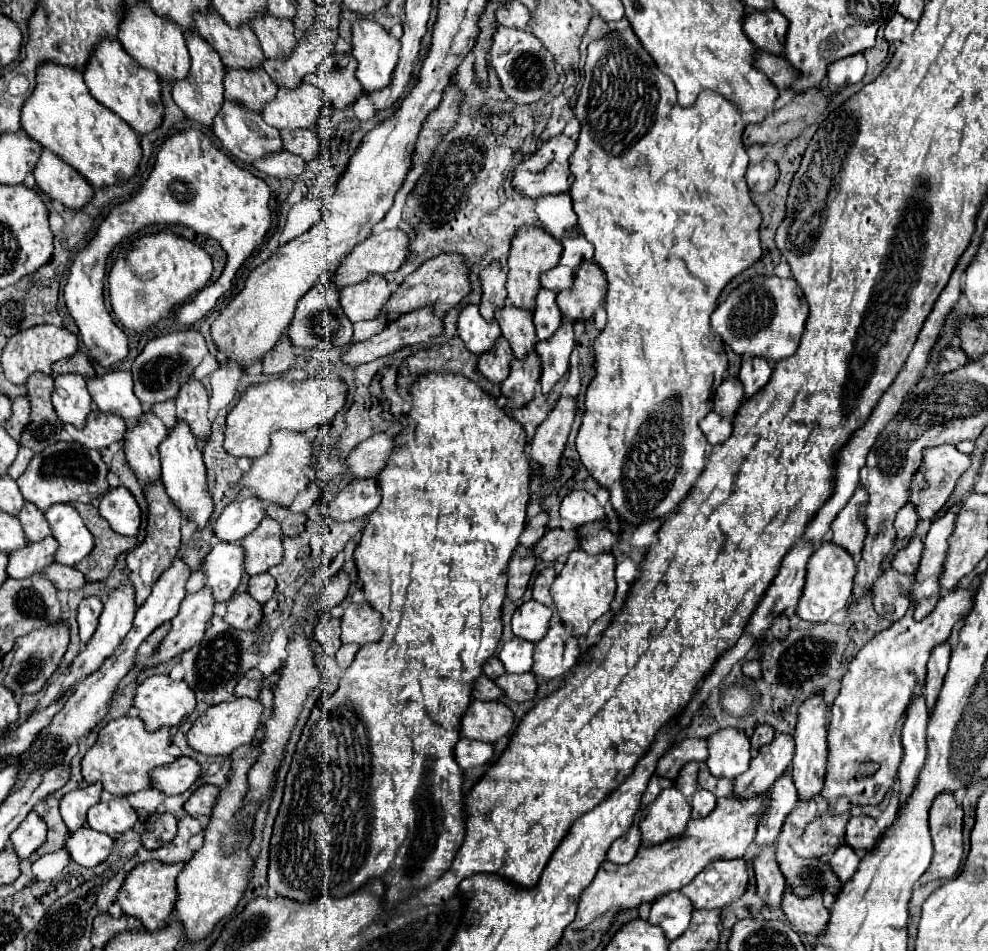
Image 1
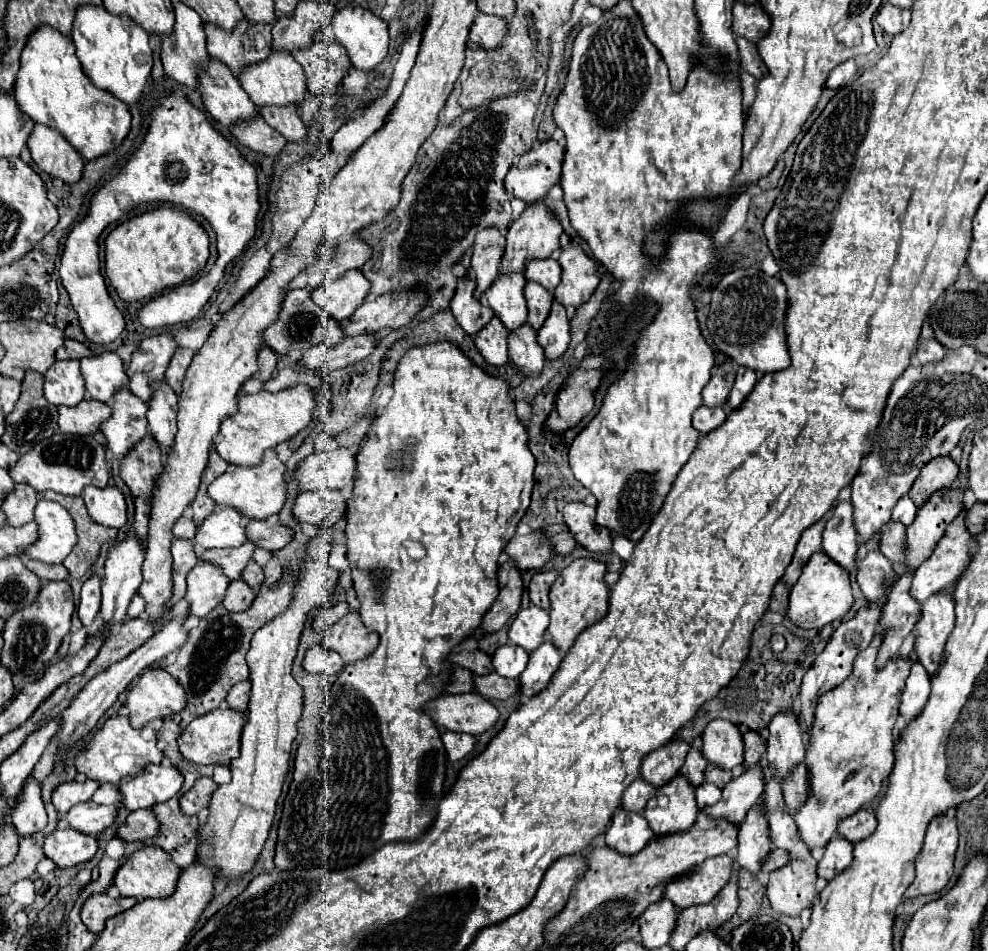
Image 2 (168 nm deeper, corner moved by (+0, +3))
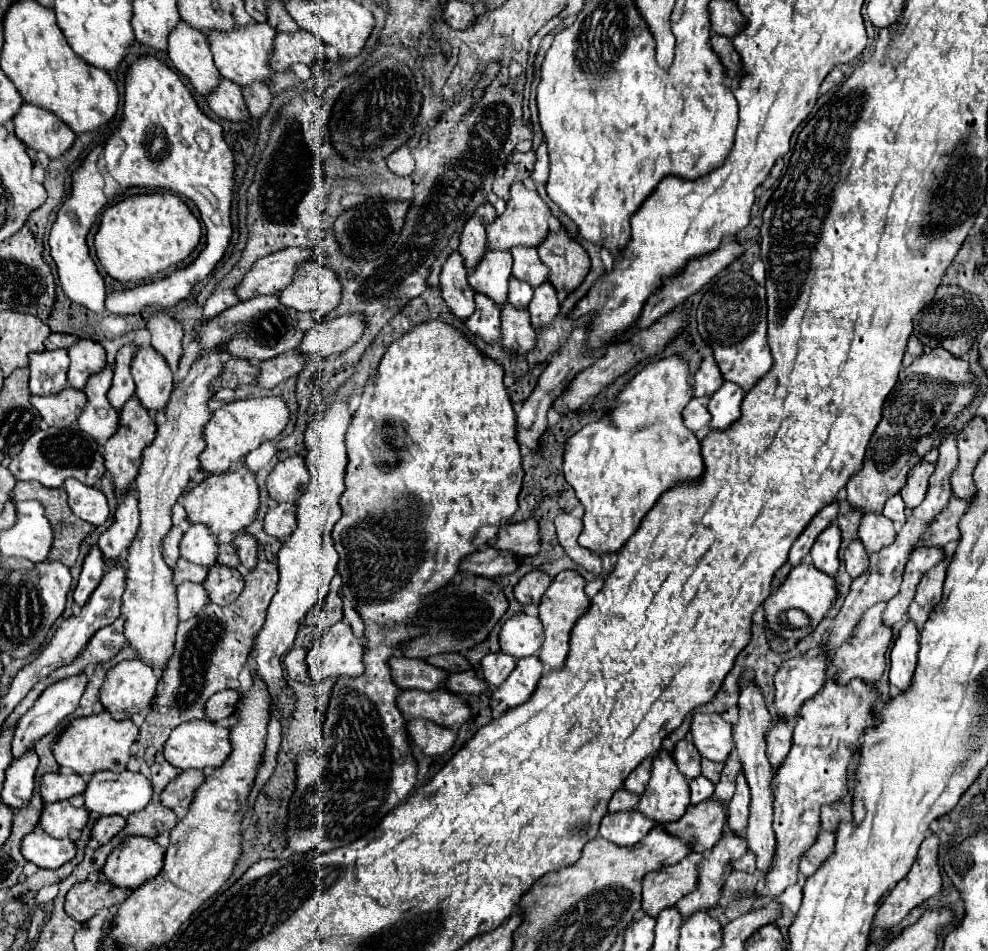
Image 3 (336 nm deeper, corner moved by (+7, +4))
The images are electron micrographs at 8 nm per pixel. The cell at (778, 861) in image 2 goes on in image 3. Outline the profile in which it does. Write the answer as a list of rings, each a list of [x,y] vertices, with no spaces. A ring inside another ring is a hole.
[[[746,852],[740,860],[736,860],[732,864],[732,870],[742,870],[742,872],[748,872],[752,874],[756,870],[756,860],[754,860],[754,854],[752,852]]]

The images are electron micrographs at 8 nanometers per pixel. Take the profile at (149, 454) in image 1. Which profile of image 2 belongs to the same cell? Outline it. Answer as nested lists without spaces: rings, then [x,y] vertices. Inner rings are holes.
[[[129,387],[121,389],[113,401],[113,417],[101,425],[101,433],[119,459],[123,459],[137,443],[147,437],[147,403],[131,393]]]

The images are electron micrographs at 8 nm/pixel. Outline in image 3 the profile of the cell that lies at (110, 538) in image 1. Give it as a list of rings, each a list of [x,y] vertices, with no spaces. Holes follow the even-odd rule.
[[[28,480],[28,482],[16,482],[14,490],[10,492],[10,498],[12,500],[38,500],[44,506],[46,518],[50,520],[50,526],[52,526],[52,532],[54,532],[54,542],[52,542],[48,558],[50,560],[62,560],[66,566],[72,566],[76,562],[76,558],[78,558],[80,542],[86,538],[88,532],[94,530],[94,526],[90,522],[84,522],[84,520],[76,518],[70,512],[68,504],[66,504],[66,492],[62,492],[62,488],[52,490],[52,488],[46,488],[46,486],[38,484],[36,480]]]

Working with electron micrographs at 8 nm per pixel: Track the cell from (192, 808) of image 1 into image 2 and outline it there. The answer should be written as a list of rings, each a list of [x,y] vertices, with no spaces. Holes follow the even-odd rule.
[[[199,777],[195,785],[181,797],[181,811],[185,815],[197,815],[201,809],[209,805],[209,797],[215,787],[217,785],[211,777]]]

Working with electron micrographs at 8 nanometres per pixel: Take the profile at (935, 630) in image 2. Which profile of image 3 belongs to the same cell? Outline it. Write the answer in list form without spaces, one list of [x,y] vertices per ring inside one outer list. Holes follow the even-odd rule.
[[[944,558],[942,562],[938,562],[934,568],[930,568],[922,576],[922,580],[916,588],[916,596],[908,608],[908,616],[914,618],[914,622],[918,624],[918,630],[922,630],[922,624],[928,620],[932,608],[942,598],[942,584],[944,584],[944,576],[946,576],[946,566],[948,566],[948,560]]]

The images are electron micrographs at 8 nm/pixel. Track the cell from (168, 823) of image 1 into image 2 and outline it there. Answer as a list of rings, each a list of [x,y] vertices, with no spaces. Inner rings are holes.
[[[137,809],[131,811],[127,821],[119,827],[119,837],[125,841],[147,841],[153,839],[159,833],[159,821],[153,817],[155,813],[151,809]]]

